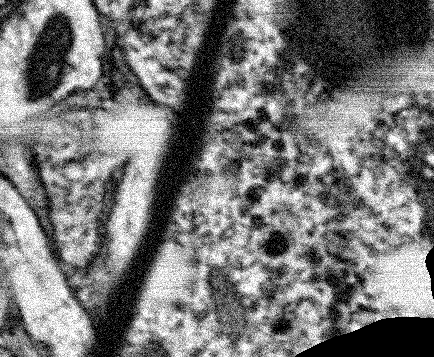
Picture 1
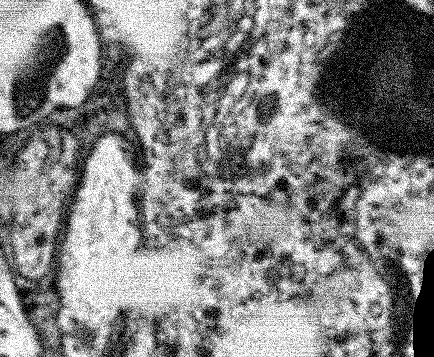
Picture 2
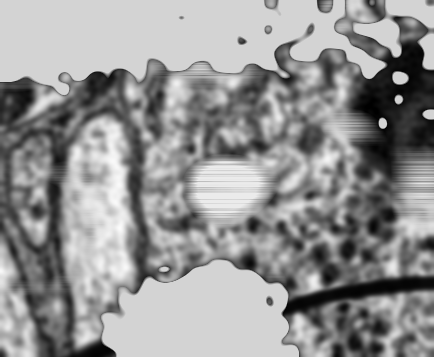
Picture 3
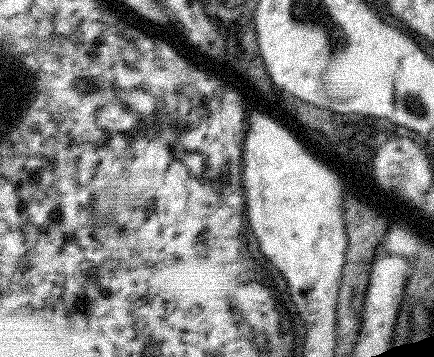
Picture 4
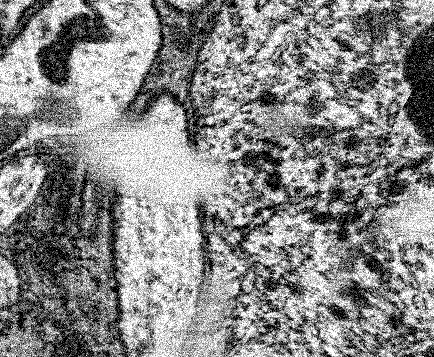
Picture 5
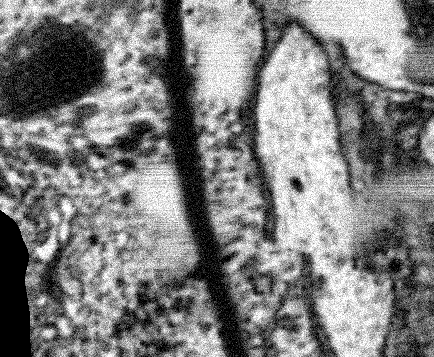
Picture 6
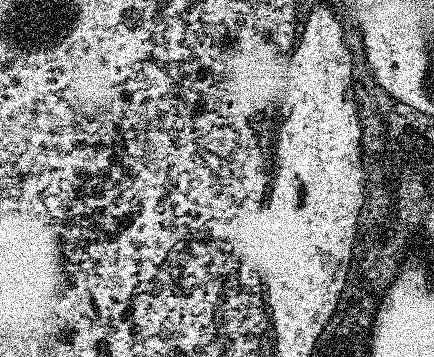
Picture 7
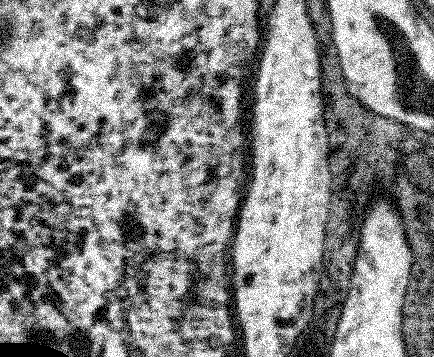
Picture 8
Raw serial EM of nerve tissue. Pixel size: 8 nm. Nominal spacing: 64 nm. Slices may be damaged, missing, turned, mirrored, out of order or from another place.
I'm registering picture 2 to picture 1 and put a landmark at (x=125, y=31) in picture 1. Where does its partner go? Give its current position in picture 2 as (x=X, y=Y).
(x=128, y=60)

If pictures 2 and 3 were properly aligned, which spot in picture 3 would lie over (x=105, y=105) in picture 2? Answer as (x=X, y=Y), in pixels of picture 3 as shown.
(x=96, y=97)

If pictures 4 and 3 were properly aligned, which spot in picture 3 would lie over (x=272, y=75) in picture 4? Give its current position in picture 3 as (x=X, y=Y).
(x=75, y=89)

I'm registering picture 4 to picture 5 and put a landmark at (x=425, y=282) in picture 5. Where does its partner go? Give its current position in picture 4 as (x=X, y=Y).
(x=17, y=269)

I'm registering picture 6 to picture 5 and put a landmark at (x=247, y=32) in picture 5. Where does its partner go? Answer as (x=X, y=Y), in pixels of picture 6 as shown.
(x=203, y=8)

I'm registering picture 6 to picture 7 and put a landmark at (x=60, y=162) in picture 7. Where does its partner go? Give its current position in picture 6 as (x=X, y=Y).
(x=132, y=227)

